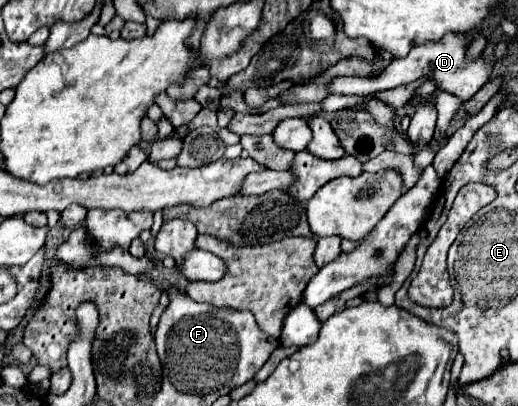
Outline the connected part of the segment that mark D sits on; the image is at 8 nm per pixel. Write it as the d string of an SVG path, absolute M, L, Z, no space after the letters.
M446 34L440 42L424 42L424 44L414 46L406 58L392 60L392 64L380 76L374 76L374 78L336 78L330 86L330 90L334 94L376 94L380 90L396 88L402 84L412 84L418 78L428 78L438 86L438 90L444 90L460 100L470 100L490 80L494 62L490 58L486 58L484 54L480 54L474 60L466 60L468 44L470 44L468 34Z

